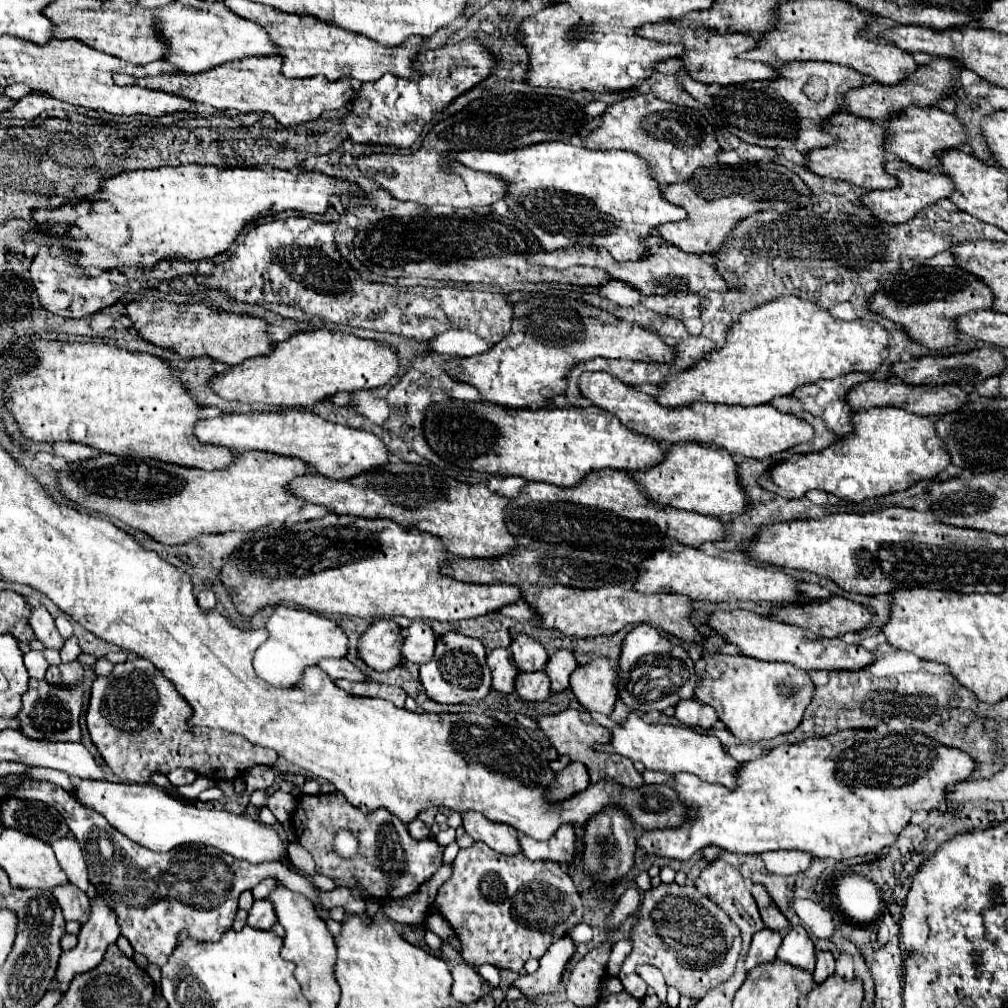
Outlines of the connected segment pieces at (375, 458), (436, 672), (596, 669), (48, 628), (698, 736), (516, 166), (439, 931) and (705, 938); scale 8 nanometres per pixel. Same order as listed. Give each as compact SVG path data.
M299 409L249 415L221 415L215 419L203 419L195 425L195 435L203 443L223 445L239 453L267 451L277 455L299 457L311 465L311 471L327 475L331 479L347 481L351 477L391 463L391 451L377 435L347 425L331 423L315 413Z
M459 631L441 635L433 659L419 667L419 677L427 697L437 703L469 703L473 699L483 699L491 689L491 671L487 669L485 657L487 651L479 639L467 637Z
M597 657L575 669L571 675L571 689L587 711L605 715L613 711L617 699L617 669L619 663L607 657Z
M29 605L29 625L35 631L35 637L45 645L45 647L53 647L53 649L61 649L63 647L63 637L59 635L53 617L49 615L49 611L43 605Z
M629 713L627 721L619 727L609 729L611 741L609 749L631 761L641 761L645 769L663 771L667 775L673 773L693 773L707 783L719 783L729 789L735 787L735 765L739 765L731 755L727 755L721 743L705 733L697 733L689 727L675 727L675 725L661 725L661 723L645 723L637 713Z
M555 141L529 145L507 153L471 149L451 153L451 159L457 159L465 167L495 173L507 179L509 195L505 197L505 201L509 203L515 217L527 223L527 227L535 233L545 251L557 251L573 245L597 245L605 247L617 261L637 261L639 257L647 255L643 239L655 235L659 225L687 219L687 211L683 207L673 205L661 195L661 185L653 179L651 163L633 151L593 151Z
M431 913L427 919L425 919L425 923L423 923L425 927L429 927L435 935L439 935L443 941L449 941L449 937L453 935L453 929L451 929L451 925L447 925L447 921L439 915L439 913Z
M661 883L657 889L645 891L639 923L633 927L631 941L633 951L623 961L619 981L625 991L637 999L645 997L645 981L637 977L637 967L641 965L661 969L667 985L673 985L681 995L695 999L703 997L703 993L719 985L719 981L731 977L731 969L735 969L741 951L739 929L735 929L733 921L695 885L681 887L677 883Z

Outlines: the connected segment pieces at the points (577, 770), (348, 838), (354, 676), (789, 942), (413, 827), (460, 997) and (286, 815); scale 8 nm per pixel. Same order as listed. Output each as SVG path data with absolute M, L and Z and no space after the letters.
M569 763L563 771L559 771L555 775L553 783L547 787L547 799L565 801L571 795L575 795L587 787L589 787L587 767L581 763Z
M341 829L341 831L335 833L333 851L335 851L341 859L351 859L351 857L357 855L357 851L359 851L359 841L357 841L357 837L355 837L349 829Z
M321 659L317 663L333 681L335 679L349 679L349 681L365 681L365 675L347 659Z
M801 925L791 927L789 933L783 937L783 943L777 951L777 959L813 973L813 969L815 969L815 947L813 947L807 931Z
M415 819L415 821L411 821L409 825L409 833L411 833L411 837L415 837L415 839L425 839L425 837L429 837L427 833L427 825L421 821L421 819Z
M455 963L451 967L451 975L453 975L451 995L455 1001L469 1005L469 1003L475 1003L479 997L485 995L485 987L481 983L481 977L477 975L477 971L471 965Z
M275 791L269 799L267 799L267 807L275 813L277 821L283 823L287 819L291 819L291 813L295 809L295 797L291 793L285 793L285 791Z

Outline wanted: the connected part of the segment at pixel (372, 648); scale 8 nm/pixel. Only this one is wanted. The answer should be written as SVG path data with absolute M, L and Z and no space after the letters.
M375 619L359 639L357 653L375 671L389 671L401 663L401 629L391 619Z

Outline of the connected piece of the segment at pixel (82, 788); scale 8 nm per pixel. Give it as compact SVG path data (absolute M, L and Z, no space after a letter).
M75 781L75 793L81 803L101 813L115 829L119 829L131 841L153 851L167 853L177 845L199 843L217 847L219 851L249 863L287 859L287 847L273 827L263 825L249 815L237 815L225 809L197 809L189 801L183 801L151 783Z

